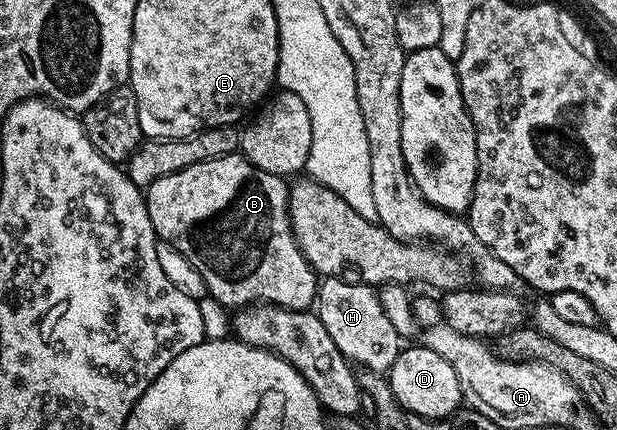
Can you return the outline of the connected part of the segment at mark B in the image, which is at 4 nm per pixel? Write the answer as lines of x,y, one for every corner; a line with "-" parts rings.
236,153
210,159
209,161
201,161
197,165
189,165
189,169
169,173
169,177
161,177
146,188
145,198
156,236
162,242
168,243
174,251
181,253
185,257
185,261
189,261
189,265
193,265
193,269
197,269
197,273
201,273
210,298
216,299
217,302
228,309
249,307
253,303
276,303
277,306
285,309
306,311
317,299
317,273
305,261
305,257
295,240
295,235
291,232
291,218
287,212
288,190
289,183
286,178
259,169
257,165
251,164
242,153

